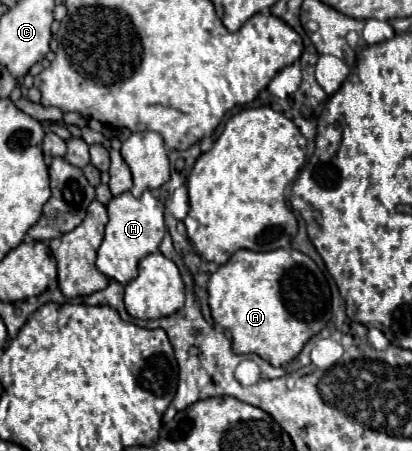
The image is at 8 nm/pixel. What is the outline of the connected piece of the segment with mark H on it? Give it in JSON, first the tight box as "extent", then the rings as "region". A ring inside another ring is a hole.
{"extent":[96,191,166,285],"region":[[[130,191],[114,197],[108,205],[108,217],[110,221],[106,223],[106,233],[104,233],[104,241],[98,249],[98,257],[96,257],[96,267],[110,279],[126,285],[128,281],[132,281],[138,275],[138,261],[144,255],[150,255],[152,251],[158,249],[164,233],[166,233],[166,225],[164,225],[164,205],[150,193],[144,191],[140,199],[136,199]]]}

